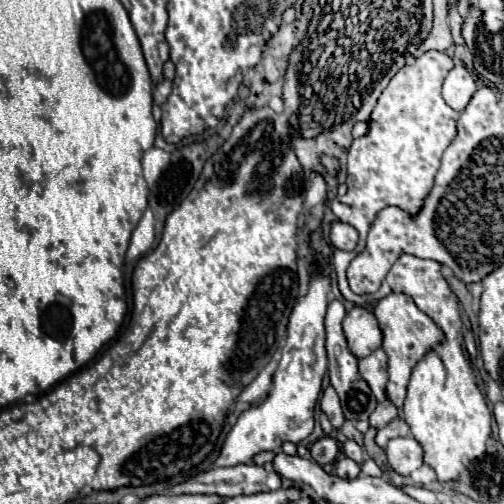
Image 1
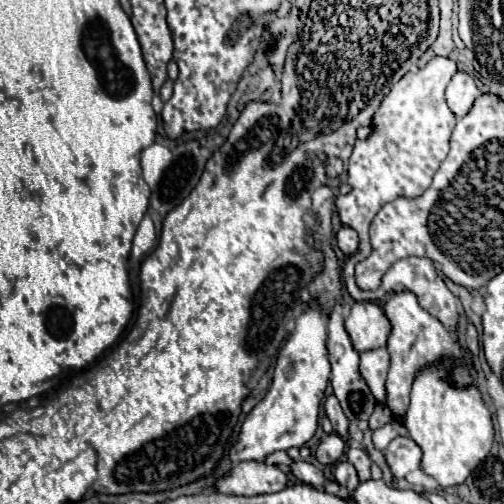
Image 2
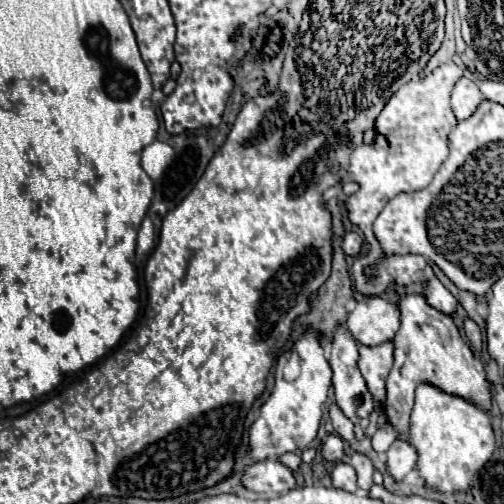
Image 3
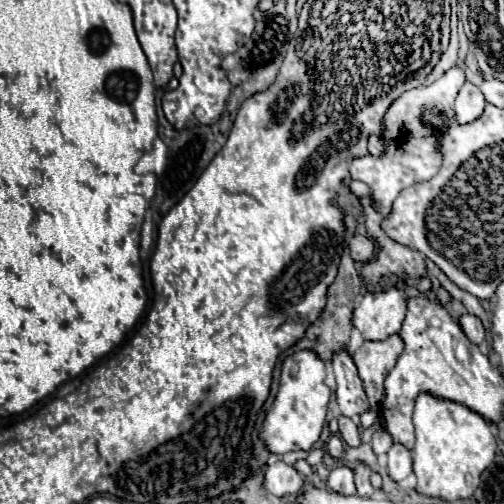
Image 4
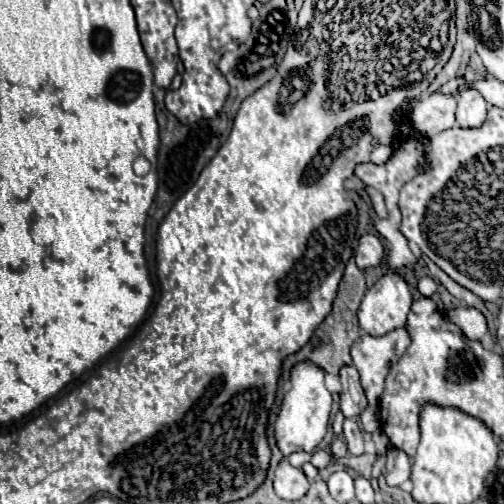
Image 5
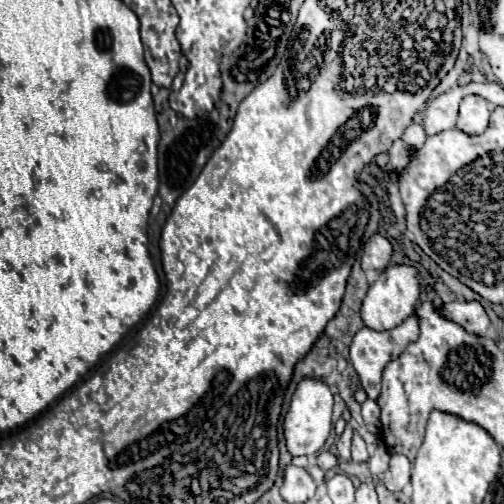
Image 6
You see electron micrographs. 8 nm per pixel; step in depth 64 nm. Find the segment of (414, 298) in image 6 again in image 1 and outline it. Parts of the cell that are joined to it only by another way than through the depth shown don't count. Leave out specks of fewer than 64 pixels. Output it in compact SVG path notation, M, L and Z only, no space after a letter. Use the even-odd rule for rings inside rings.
M354 306L344 318L344 334L348 340L348 348L354 356L364 358L382 346L382 328L372 310Z

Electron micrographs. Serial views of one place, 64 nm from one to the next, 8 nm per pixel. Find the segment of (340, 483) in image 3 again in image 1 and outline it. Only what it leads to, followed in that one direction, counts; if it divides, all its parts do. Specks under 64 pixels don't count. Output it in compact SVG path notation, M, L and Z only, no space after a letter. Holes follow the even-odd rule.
M342 456L342 458L338 458L336 464L334 464L334 474L354 480L354 478L360 474L360 466L358 466L354 460L348 460L346 456Z

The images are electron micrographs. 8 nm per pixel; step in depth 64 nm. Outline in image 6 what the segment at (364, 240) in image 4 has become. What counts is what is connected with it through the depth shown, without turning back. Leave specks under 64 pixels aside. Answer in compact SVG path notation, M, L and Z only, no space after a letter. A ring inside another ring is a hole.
M376 234L364 244L364 254L362 254L362 268L364 270L378 270L382 272L392 258L394 246L388 238Z

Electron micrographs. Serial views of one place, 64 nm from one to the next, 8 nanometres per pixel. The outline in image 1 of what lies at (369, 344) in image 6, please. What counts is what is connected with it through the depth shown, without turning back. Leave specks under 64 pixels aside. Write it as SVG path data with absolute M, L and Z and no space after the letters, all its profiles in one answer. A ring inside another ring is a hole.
M380 348L366 358L360 358L358 368L360 368L362 378L368 382L370 390L374 392L376 400L384 402L386 400L386 382L388 382L388 356L386 356L386 352Z

